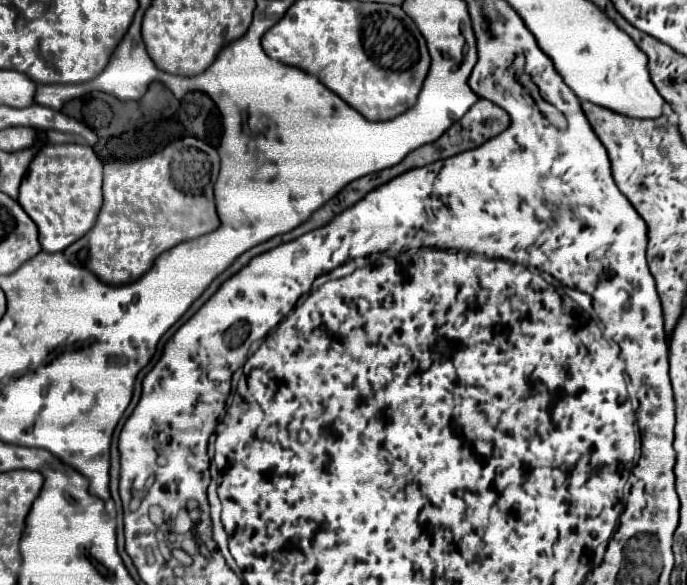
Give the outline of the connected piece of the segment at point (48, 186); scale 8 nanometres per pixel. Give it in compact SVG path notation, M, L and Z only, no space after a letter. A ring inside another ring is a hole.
M46 143L38 149L28 167L26 179L22 179L18 203L38 225L42 251L64 251L96 223L103 203L103 165L88 145Z

